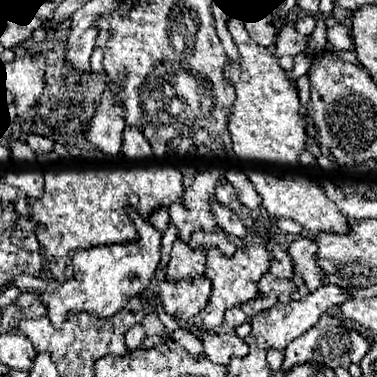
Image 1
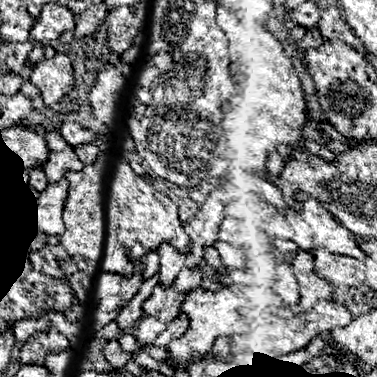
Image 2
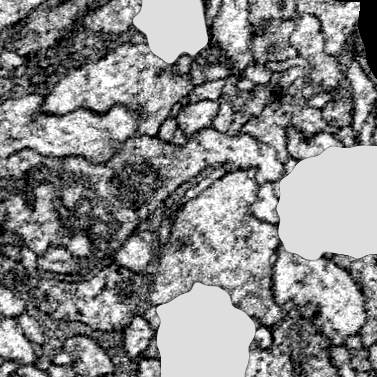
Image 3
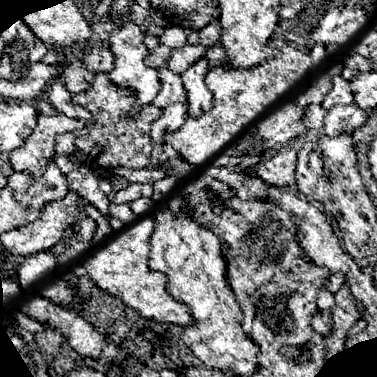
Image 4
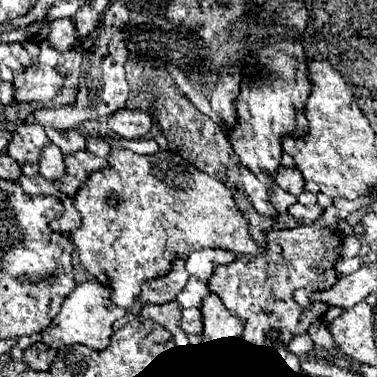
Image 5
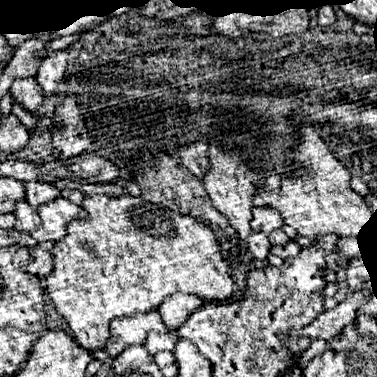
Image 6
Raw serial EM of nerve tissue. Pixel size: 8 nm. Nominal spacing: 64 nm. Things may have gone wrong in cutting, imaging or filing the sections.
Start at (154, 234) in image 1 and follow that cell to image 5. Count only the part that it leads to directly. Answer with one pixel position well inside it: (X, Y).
(87, 318)

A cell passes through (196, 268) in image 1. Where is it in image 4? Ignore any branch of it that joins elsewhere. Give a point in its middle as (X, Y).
(182, 58)

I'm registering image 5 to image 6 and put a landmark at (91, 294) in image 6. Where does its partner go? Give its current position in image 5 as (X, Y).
(117, 249)

